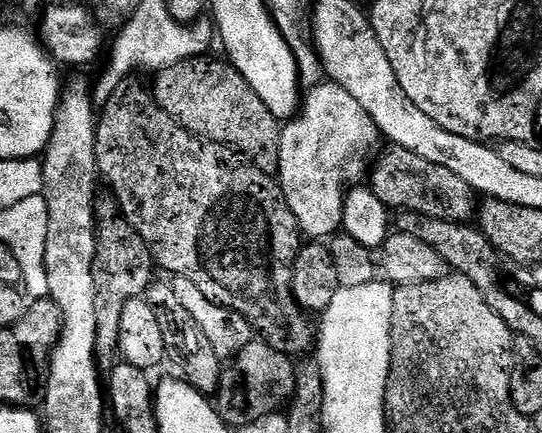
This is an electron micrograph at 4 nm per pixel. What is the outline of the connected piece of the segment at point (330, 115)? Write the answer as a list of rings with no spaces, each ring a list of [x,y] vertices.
[[[322,80],[307,90],[310,91],[307,94],[305,91],[298,113],[282,126],[276,181],[282,187],[288,208],[292,208],[292,216],[296,216],[299,231],[310,237],[307,239],[326,240],[342,230],[346,192],[367,177],[372,155],[379,149],[380,135],[372,116],[368,116],[363,106],[335,82]]]

